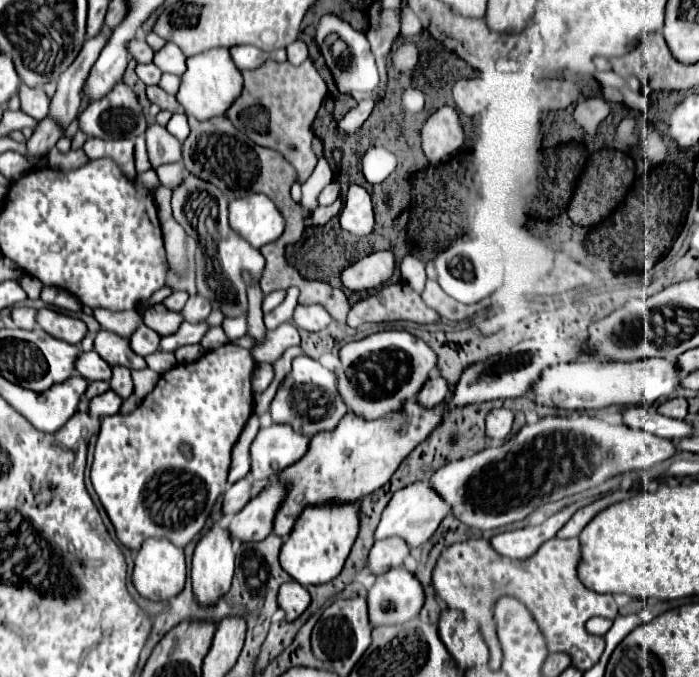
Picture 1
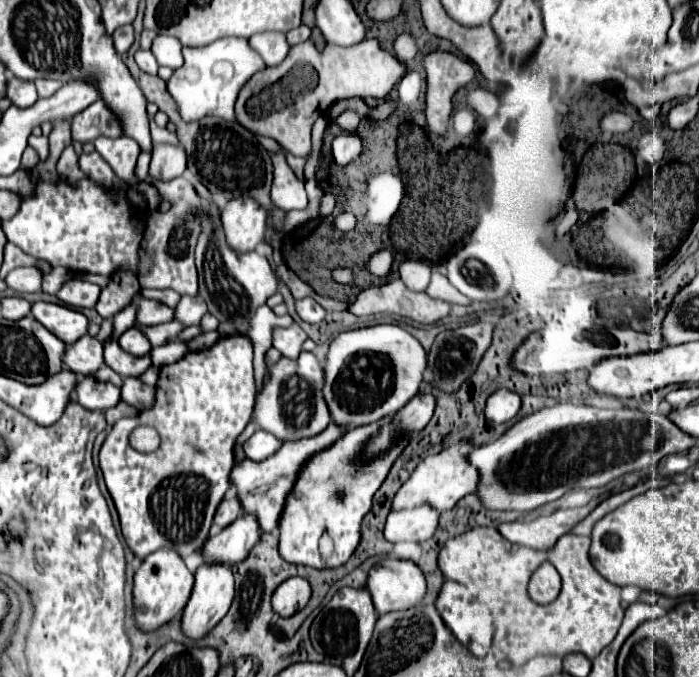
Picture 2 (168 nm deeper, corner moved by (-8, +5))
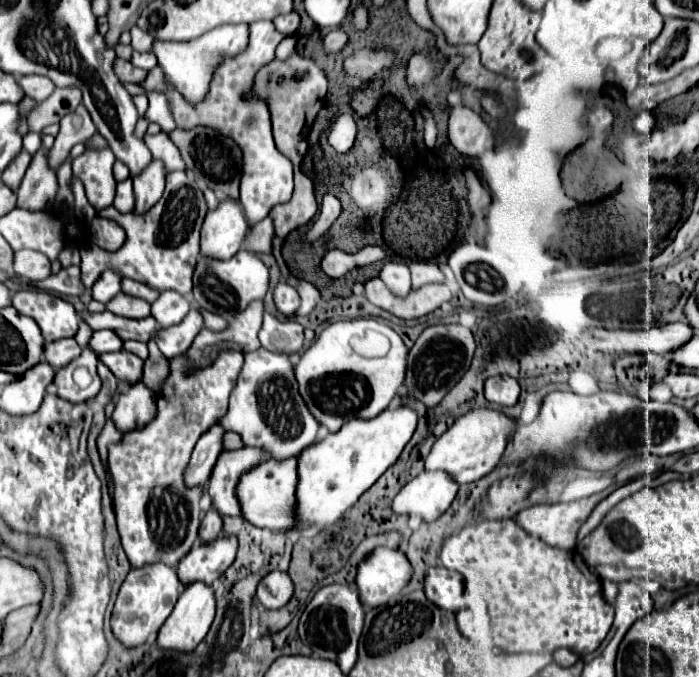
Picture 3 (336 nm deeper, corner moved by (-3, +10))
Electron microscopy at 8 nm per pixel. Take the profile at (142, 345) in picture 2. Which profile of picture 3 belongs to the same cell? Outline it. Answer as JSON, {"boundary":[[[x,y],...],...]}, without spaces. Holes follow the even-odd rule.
{"boundary":[[[98,330],[98,332],[92,334],[88,346],[100,356],[104,352],[118,352],[118,350],[122,350],[122,340],[112,330]]]}

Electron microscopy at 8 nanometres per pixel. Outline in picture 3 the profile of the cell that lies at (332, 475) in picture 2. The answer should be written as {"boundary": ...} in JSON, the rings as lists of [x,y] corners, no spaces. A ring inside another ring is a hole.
{"boundary":[[[292,456],[288,460],[268,460],[240,478],[236,494],[242,504],[244,518],[250,524],[254,524],[258,528],[268,528],[268,530],[280,532],[280,534],[288,534],[294,528],[298,528],[298,520],[296,520],[296,480],[298,480],[296,464],[298,464],[298,456]]]}

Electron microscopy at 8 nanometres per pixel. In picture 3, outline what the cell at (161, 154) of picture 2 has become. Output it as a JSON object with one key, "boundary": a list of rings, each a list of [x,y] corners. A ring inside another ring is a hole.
{"boundary":[[[152,160],[148,168],[144,168],[138,176],[134,176],[134,194],[136,194],[136,208],[134,214],[148,212],[162,196],[166,186],[166,166],[162,160]]]}

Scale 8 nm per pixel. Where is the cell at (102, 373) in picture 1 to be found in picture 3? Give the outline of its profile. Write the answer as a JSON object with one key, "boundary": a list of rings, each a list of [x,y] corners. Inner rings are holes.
{"boundary":[[[74,338],[56,340],[56,342],[50,342],[44,346],[44,358],[54,370],[60,370],[66,364],[70,364],[70,360],[80,356],[80,352],[82,352],[82,348],[78,346],[78,342]]]}

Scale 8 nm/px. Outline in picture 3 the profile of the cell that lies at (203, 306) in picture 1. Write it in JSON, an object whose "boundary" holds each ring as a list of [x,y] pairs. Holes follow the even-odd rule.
{"boundary":[[[162,292],[160,298],[152,304],[152,316],[158,320],[160,326],[168,328],[172,324],[180,324],[184,316],[190,312],[192,300],[182,296],[180,292]]]}

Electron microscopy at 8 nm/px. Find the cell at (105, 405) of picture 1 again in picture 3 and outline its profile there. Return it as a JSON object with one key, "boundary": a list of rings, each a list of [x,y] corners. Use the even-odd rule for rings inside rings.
{"boundary":[[[84,348],[84,354],[82,354],[80,358],[72,360],[68,366],[60,368],[60,370],[56,372],[56,376],[54,376],[54,384],[56,384],[56,388],[58,388],[58,396],[64,398],[64,400],[68,400],[68,402],[88,402],[88,400],[96,398],[96,394],[100,392],[102,382],[100,382],[98,374],[96,374],[96,368],[90,370],[90,374],[92,374],[90,386],[82,388],[82,386],[78,386],[78,384],[74,382],[74,376],[72,376],[72,374],[74,374],[74,370],[76,370],[78,366],[92,366],[92,362],[88,362],[88,354],[86,354],[86,352],[92,352],[92,350],[90,350],[90,348]]]}

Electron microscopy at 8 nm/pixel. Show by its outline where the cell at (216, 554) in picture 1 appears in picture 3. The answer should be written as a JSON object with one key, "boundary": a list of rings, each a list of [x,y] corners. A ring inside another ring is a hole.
{"boundary":[[[204,582],[188,584],[184,588],[184,592],[180,594],[178,604],[174,606],[174,612],[168,616],[168,620],[160,628],[158,646],[168,648],[168,650],[184,650],[184,652],[194,650],[200,644],[200,640],[204,640],[204,636],[208,634],[210,624],[214,620],[214,614],[216,614],[214,588],[210,584],[204,584]]]}

